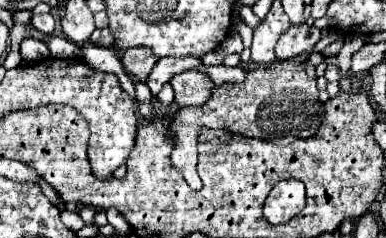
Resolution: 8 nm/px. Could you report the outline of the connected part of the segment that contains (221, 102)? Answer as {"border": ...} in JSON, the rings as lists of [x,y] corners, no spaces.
{"border":[[[275,61],[275,63],[269,63],[267,67],[247,67],[245,81],[215,85],[215,89],[211,93],[211,101],[203,103],[203,107],[183,107],[177,111],[175,123],[171,127],[171,131],[175,133],[175,143],[177,143],[173,153],[171,153],[171,161],[185,177],[187,185],[193,191],[199,191],[203,187],[203,183],[201,183],[195,167],[197,167],[197,135],[199,135],[199,129],[203,125],[211,127],[211,129],[227,129],[227,131],[239,133],[243,137],[267,139],[275,145],[287,145],[287,143],[293,143],[295,139],[309,139],[311,135],[315,135],[319,131],[321,119],[323,119],[323,103],[319,101],[319,91],[315,87],[315,79],[311,79],[305,73],[303,63],[299,63],[299,61]]]}

